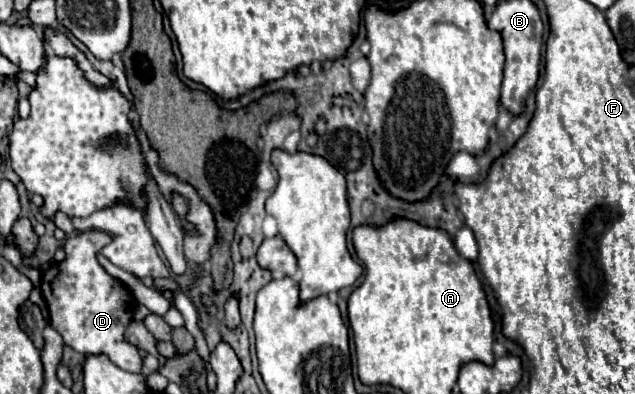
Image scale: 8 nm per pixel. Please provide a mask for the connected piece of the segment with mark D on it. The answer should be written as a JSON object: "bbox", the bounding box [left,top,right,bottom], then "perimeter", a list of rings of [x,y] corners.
{"bbox":[42,230,144,372],"perimeter":[[[100,230],[80,232],[66,240],[64,262],[54,262],[42,274],[42,296],[50,310],[50,324],[62,334],[64,344],[82,354],[106,354],[126,372],[140,372],[144,362],[138,346],[124,338],[128,324],[134,318],[134,294],[98,264],[98,250],[112,242],[112,236]]]}

